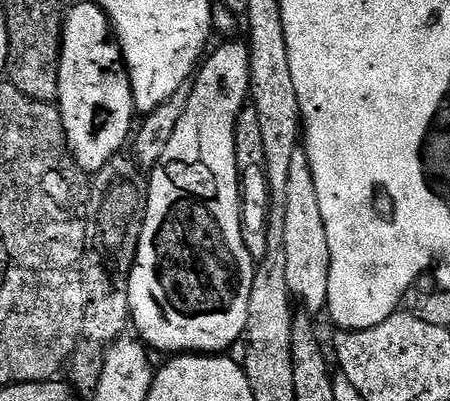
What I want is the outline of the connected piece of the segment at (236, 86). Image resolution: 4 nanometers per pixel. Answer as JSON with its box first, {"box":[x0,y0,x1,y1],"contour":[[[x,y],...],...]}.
{"box":[129,40,255,356],"contour":[[[237,40],[222,41],[225,43],[200,63],[191,82],[187,109],[171,135],[171,144],[167,144],[159,164],[153,166],[147,178],[147,216],[143,220],[139,252],[129,273],[129,312],[132,329],[138,330],[140,341],[154,351],[166,350],[169,356],[186,352],[213,356],[228,351],[228,346],[242,341],[247,324],[255,259],[247,252],[247,244],[243,244],[235,124],[251,98],[249,48],[244,41],[233,41]]]}

